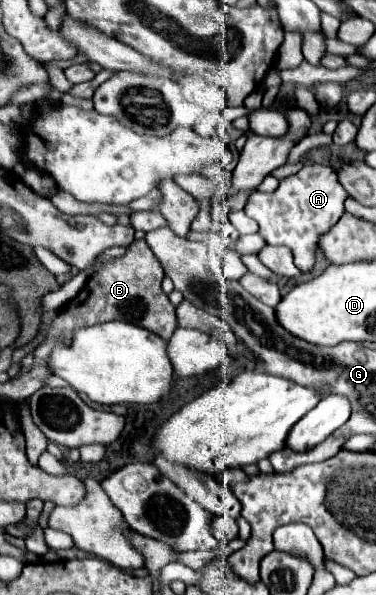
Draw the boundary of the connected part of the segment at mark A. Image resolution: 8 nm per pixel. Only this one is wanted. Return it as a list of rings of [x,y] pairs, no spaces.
[[[304,165],[296,175],[280,181],[272,193],[254,191],[248,197],[244,213],[258,221],[260,235],[268,245],[286,245],[294,251],[294,263],[300,271],[308,271],[314,263],[318,237],[326,233],[344,213],[346,191],[336,181],[336,173],[324,165]]]

